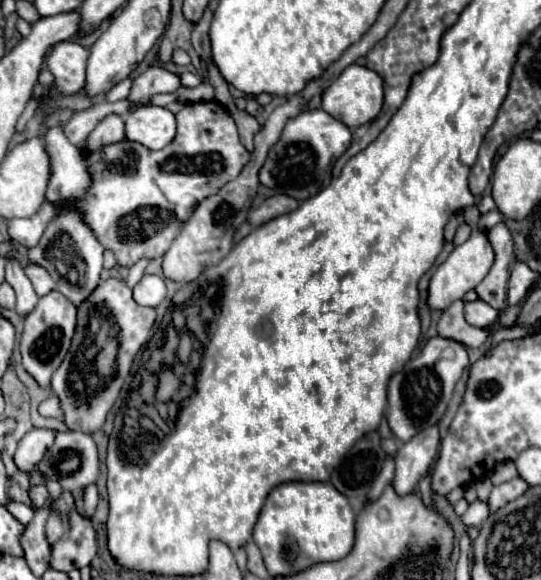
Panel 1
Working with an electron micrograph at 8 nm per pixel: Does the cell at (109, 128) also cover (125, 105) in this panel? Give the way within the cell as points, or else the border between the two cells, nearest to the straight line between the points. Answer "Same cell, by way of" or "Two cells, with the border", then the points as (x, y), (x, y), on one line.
Two cells, with the border (85, 148), (89, 134), (97, 127), (97, 124), (100, 124), (102, 119), (105, 119), (105, 116), (117, 113), (124, 117)

